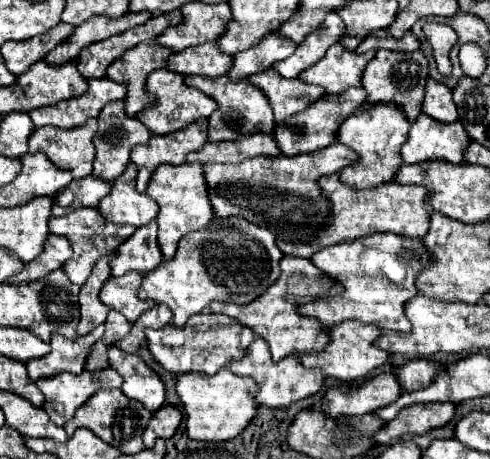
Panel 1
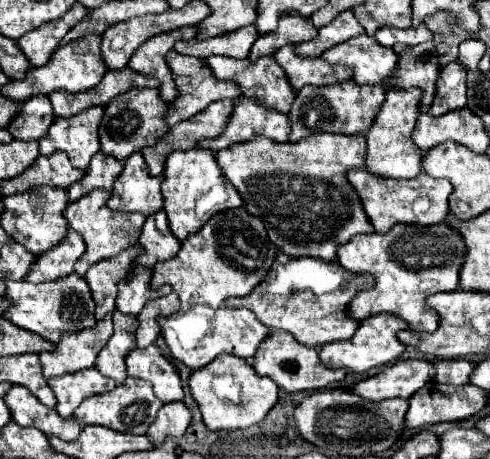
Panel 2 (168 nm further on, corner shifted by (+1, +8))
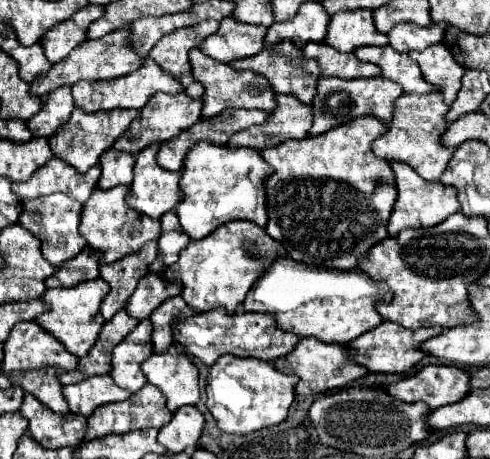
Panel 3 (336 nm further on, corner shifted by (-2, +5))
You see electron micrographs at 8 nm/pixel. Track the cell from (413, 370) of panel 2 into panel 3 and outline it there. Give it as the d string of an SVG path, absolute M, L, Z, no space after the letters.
M427 365L419 373L405 377L387 387L389 395L399 401L423 401L431 409L461 401L469 391L469 373L453 365Z

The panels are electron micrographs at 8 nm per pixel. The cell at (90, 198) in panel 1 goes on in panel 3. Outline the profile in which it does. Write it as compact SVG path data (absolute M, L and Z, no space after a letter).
M107 149L101 157L101 179L97 183L97 189L113 189L117 185L131 185L133 181L133 155L127 155L125 151Z

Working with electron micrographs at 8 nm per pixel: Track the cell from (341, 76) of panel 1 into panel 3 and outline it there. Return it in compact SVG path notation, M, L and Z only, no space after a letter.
M359 47L355 55L361 61L371 61L383 69L383 77L399 83L405 93L431 93L431 83L423 79L419 65L407 55L397 53L393 47Z

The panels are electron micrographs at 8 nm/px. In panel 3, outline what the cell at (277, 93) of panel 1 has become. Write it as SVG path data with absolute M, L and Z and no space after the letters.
M307 43L303 47L303 55L319 61L323 77L359 79L359 77L381 75L379 67L375 67L375 63L363 63L363 61L355 59L355 53L335 51L327 43Z

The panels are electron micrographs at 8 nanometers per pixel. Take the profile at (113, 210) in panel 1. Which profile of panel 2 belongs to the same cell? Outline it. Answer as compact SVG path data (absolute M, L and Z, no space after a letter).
M134 152L118 176L108 200L108 208L116 212L138 212L150 216L162 208L160 194L162 176L150 176L140 152Z

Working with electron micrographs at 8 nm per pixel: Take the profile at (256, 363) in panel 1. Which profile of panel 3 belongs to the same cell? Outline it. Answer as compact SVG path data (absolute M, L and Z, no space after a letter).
M303 337L297 347L291 351L291 355L277 359L273 363L279 371L291 371L293 375L299 377L299 383L295 387L295 393L299 397L309 397L309 395L321 395L321 393L329 393L333 389L343 389L349 383L365 377L369 371L367 367L355 363L355 359L351 359L351 353L347 351L347 345L329 345L323 343L315 337Z

